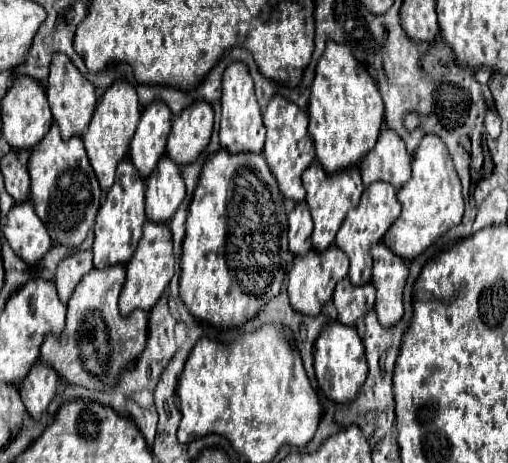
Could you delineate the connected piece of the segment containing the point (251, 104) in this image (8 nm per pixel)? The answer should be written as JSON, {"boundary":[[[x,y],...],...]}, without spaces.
{"boundary":[[[233,62],[227,66],[227,72],[223,72],[223,94],[221,94],[221,128],[219,128],[219,140],[221,148],[225,148],[231,154],[237,152],[261,152],[263,140],[265,140],[265,126],[261,120],[261,110],[253,92],[253,80],[247,72],[247,66],[243,62]]]}

